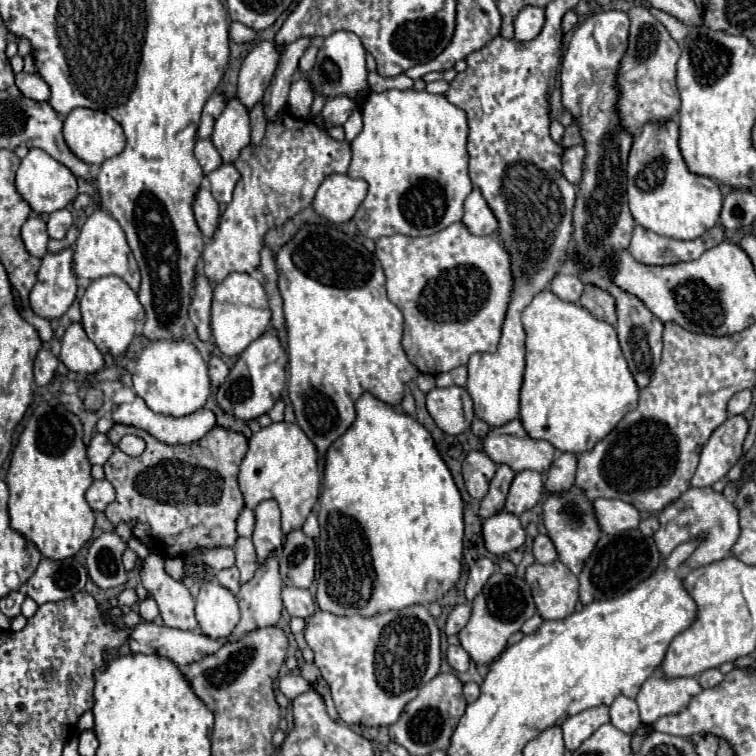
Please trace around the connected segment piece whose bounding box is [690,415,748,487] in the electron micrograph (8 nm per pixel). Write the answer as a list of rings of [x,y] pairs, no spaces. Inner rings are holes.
[[[742,415],[728,417],[702,449],[700,465],[690,481],[692,487],[710,487],[720,481],[738,461],[742,443],[748,435],[748,421]]]

